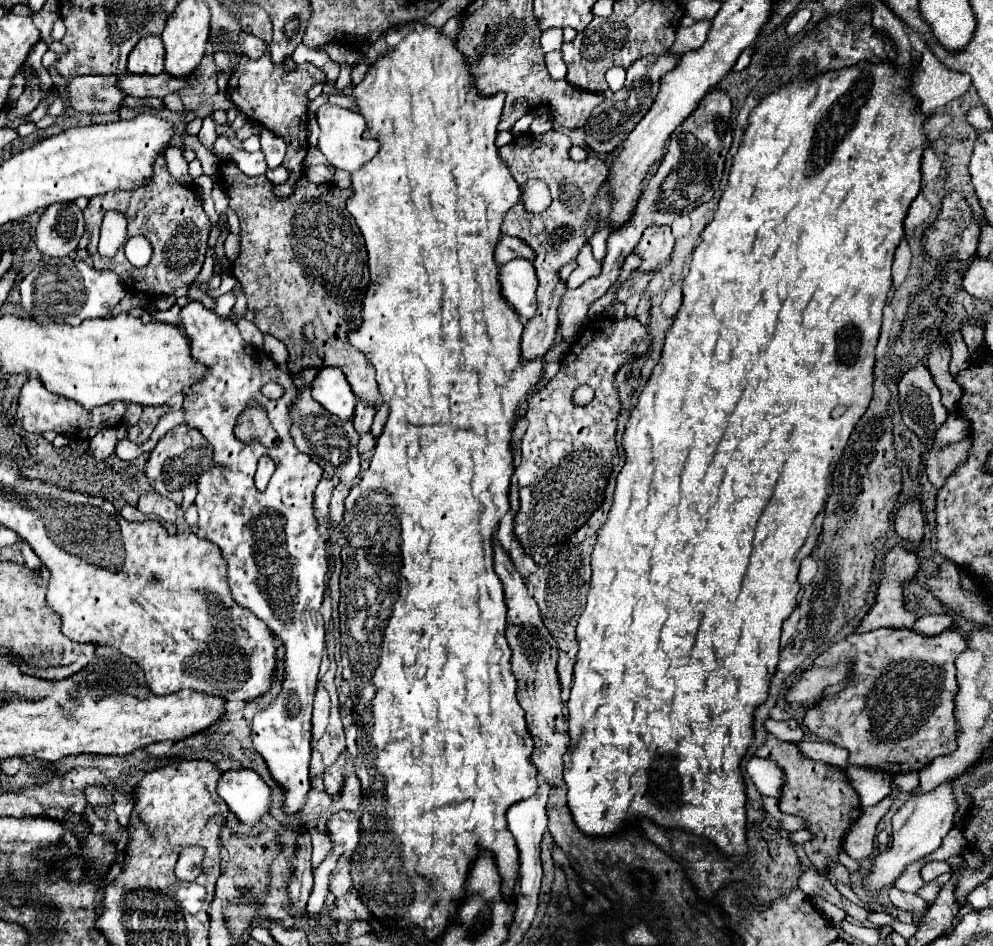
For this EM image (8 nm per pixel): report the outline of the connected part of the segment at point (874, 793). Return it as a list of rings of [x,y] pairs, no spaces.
[[[849,766],[846,769],[846,775],[848,775],[848,781],[852,783],[852,787],[856,787],[862,807],[876,805],[890,793],[893,778],[880,771]]]

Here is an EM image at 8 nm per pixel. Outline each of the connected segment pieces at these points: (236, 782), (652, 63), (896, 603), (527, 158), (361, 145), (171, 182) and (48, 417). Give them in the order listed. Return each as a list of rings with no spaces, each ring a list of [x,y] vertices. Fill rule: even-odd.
[[[252,769],[226,771],[218,785],[218,795],[230,811],[248,827],[262,825],[262,817],[270,811],[270,787]]]
[[[668,51],[664,55],[658,57],[644,57],[638,59],[636,63],[632,63],[626,69],[626,85],[614,93],[614,97],[610,99],[610,109],[606,109],[606,99],[594,109],[594,115],[590,117],[590,121],[586,123],[584,131],[586,131],[586,143],[588,147],[592,147],[598,153],[612,153],[620,143],[624,143],[624,139],[628,137],[628,133],[636,127],[636,123],[648,113],[648,109],[652,107],[656,95],[658,95],[658,87],[660,87],[660,79],[672,71],[678,65],[676,55],[668,55]]]
[[[894,545],[890,551],[884,553],[884,567],[880,573],[880,583],[878,583],[878,591],[876,591],[876,603],[870,607],[870,611],[866,613],[866,617],[858,623],[856,633],[864,633],[864,631],[872,631],[878,627],[908,627],[912,629],[916,615],[908,613],[904,609],[904,599],[902,599],[902,585],[906,581],[910,581],[916,571],[918,571],[918,559],[912,551],[906,551],[902,545]]]
[[[548,131],[544,135],[522,135],[516,137],[512,143],[500,147],[500,157],[508,163],[512,177],[518,183],[526,183],[530,179],[540,179],[548,183],[548,189],[552,193],[552,205],[542,213],[528,213],[524,203],[518,201],[504,217],[502,233],[520,237],[536,251],[536,275],[538,275],[538,313],[534,319],[526,323],[524,335],[522,335],[522,359],[534,359],[544,357],[550,347],[556,343],[558,335],[558,307],[560,299],[566,289],[566,281],[560,279],[558,271],[576,259],[580,249],[590,241],[590,237],[596,233],[598,217],[590,215],[592,203],[598,195],[600,185],[608,179],[608,167],[602,159],[592,155],[592,159],[586,159],[582,163],[576,163],[568,157],[570,149],[570,137],[562,131]]]
[[[326,103],[318,109],[318,125],[320,125],[320,137],[318,137],[318,149],[324,153],[324,157],[330,161],[330,165],[334,165],[336,169],[344,169],[344,171],[356,171],[360,169],[364,163],[368,163],[370,159],[376,157],[378,153],[378,143],[376,139],[364,139],[362,133],[366,129],[366,121],[360,113]]]
[[[158,155],[156,157],[156,163],[154,163],[154,175],[152,179],[138,187],[138,189],[132,189],[132,191],[110,191],[110,193],[104,193],[104,195],[98,195],[98,197],[92,197],[88,207],[84,209],[84,227],[86,231],[90,233],[90,243],[88,243],[88,251],[92,255],[92,261],[94,261],[94,267],[96,269],[110,269],[114,271],[126,285],[126,289],[130,293],[146,293],[146,295],[172,295],[174,289],[178,287],[188,287],[194,283],[194,279],[198,277],[200,269],[202,269],[202,263],[204,263],[204,257],[206,257],[206,249],[208,249],[208,233],[210,233],[210,219],[208,215],[204,213],[202,209],[202,199],[190,189],[184,189],[180,183],[176,183],[176,179],[168,173],[166,169],[166,161],[164,161],[164,155]],[[106,211],[118,211],[122,213],[126,219],[128,219],[128,237],[132,235],[142,235],[146,237],[152,247],[154,247],[154,255],[152,255],[152,261],[138,269],[134,265],[128,263],[128,259],[124,257],[124,247],[118,249],[118,253],[114,257],[100,257],[96,247],[98,247],[98,237],[100,237],[100,225],[102,225],[102,219],[106,215]]]
[[[32,377],[22,385],[22,393],[20,393],[20,405],[18,405],[18,417],[22,421],[22,427],[30,433],[46,433],[46,431],[56,431],[68,437],[80,437],[80,439],[90,439],[90,431],[94,429],[94,435],[104,429],[104,427],[114,427],[120,423],[120,419],[124,417],[126,405],[116,401],[116,403],[108,403],[102,407],[94,407],[90,411],[82,409],[76,401],[70,401],[66,397],[48,393],[48,389],[40,383],[40,379]]]

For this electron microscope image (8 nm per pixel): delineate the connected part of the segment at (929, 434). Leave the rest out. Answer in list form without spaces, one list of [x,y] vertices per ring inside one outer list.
[[[916,363],[910,371],[906,371],[902,375],[902,379],[898,381],[898,401],[902,405],[902,419],[904,419],[906,427],[912,429],[922,441],[934,439],[938,427],[948,417],[948,411],[940,401],[940,389],[936,387],[934,377],[924,363]]]

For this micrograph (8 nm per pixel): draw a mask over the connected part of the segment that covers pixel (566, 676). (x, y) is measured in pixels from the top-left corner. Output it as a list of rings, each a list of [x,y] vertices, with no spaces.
[[[560,653],[558,655],[558,675],[560,675],[562,689],[570,687],[572,673],[574,673],[574,657],[570,657],[568,653]]]

